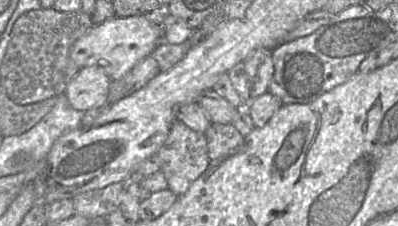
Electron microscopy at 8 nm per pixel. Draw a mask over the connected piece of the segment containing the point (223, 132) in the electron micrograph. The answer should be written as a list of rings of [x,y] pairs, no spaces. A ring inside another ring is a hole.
[[[211,123],[205,134],[211,161],[228,155],[244,143],[244,136],[233,124]]]

